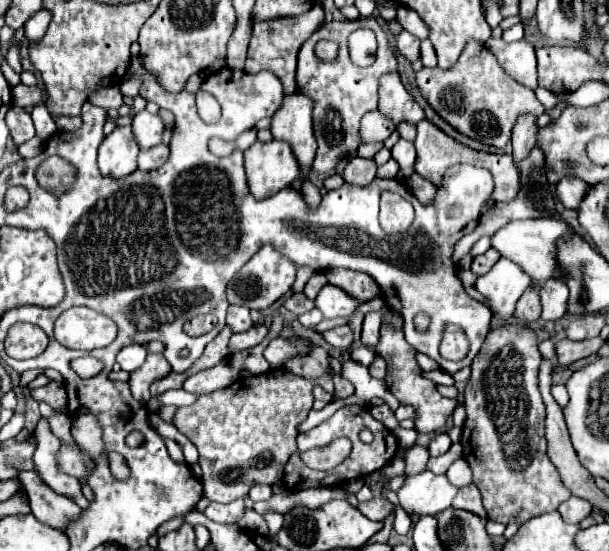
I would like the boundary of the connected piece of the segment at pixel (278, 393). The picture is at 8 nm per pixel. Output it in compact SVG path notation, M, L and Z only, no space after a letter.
M270 369L268 373L262 375L240 377L240 381L234 381L234 385L202 395L194 405L180 407L176 411L174 425L198 447L206 499L216 503L232 503L234 499L248 495L250 487L256 483L282 481L284 465L296 451L298 425L308 417L308 411L312 409L314 403L312 389L316 385L318 385L316 381L294 375L288 369Z

